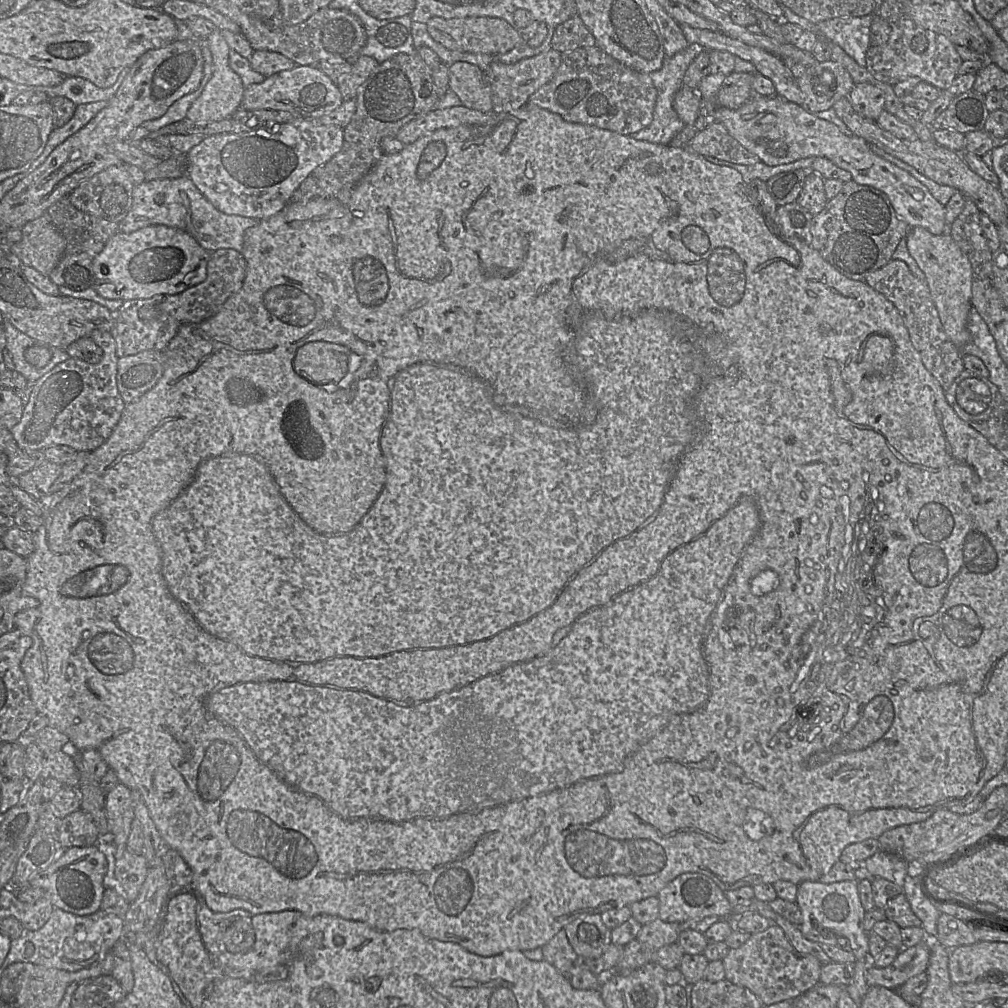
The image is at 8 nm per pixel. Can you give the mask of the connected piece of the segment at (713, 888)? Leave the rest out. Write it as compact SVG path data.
M701 873L680 874L661 889L657 897L659 899L659 918L670 923L698 920L707 916L728 918L732 911L732 905L725 892L710 877Z

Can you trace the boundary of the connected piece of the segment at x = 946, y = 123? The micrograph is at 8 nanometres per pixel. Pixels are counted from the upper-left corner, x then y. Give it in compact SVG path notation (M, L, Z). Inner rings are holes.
M970 90L955 97L930 126L932 130L951 129L967 134L984 130L989 114L985 95Z

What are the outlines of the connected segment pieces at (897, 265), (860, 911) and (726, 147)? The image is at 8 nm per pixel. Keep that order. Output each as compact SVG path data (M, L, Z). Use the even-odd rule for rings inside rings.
M891 259L885 266L869 273L865 282L897 308L922 362L946 391L965 369L963 353L947 336L926 281L917 278L904 261Z
M858 880L822 883L821 881L804 881L798 885L796 903L801 909L803 921L799 926L807 939L838 946L850 951L855 956L854 976L845 987L856 1005L860 1005L868 991L866 971L871 964L869 955L869 934L864 930L864 910L859 893Z
M719 121L710 123L696 134L689 148L703 156L713 156L741 165L754 165L760 161L757 155L748 151Z

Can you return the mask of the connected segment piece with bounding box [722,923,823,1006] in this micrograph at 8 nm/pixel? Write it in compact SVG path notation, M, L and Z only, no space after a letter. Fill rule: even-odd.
M772 923L766 930L751 934L740 947L730 949L722 960L725 979L752 991L764 1006L786 999L794 999L819 983L822 963L813 955L797 951L788 940L783 929Z

